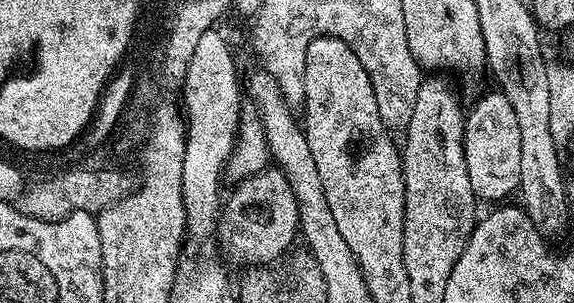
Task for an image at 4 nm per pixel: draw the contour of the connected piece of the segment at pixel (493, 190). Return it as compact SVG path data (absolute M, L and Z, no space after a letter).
M493 90L488 96L482 96L474 104L474 109L465 113L466 118L466 133L462 141L464 142L464 150L466 151L466 165L468 166L468 178L472 178L472 190L479 201L498 200L494 202L502 202L509 192L517 193L520 188L520 160L522 158L522 143L520 142L520 122L516 118L516 110L512 110L512 102L508 102L508 98L503 96L501 91Z

